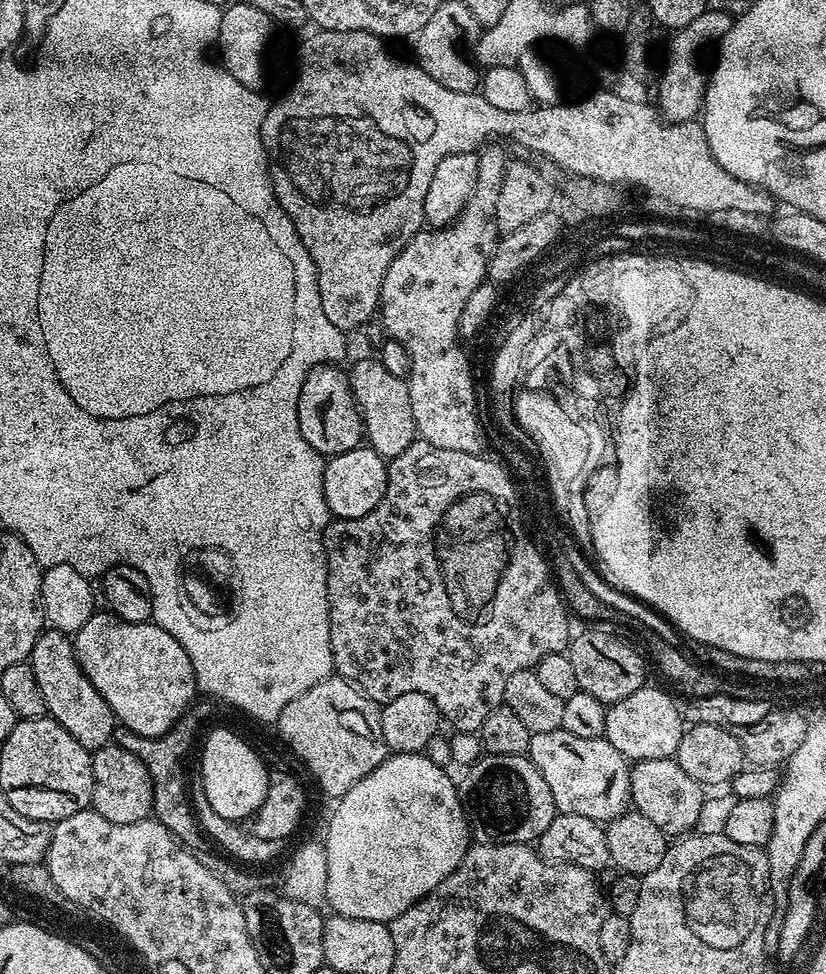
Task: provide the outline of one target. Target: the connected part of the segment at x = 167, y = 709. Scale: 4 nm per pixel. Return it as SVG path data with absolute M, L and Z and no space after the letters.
M96 610L89 621L74 634L76 661L90 678L94 690L106 698L112 713L123 727L143 736L161 736L176 725L178 718L192 707L198 696L196 675L184 645L179 644L155 622L135 624L113 616L107 610Z

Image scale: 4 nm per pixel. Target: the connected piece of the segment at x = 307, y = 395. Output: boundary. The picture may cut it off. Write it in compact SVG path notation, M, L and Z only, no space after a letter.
M329 362L317 364L310 374L306 374L306 382L302 382L302 390L298 394L298 426L306 442L310 442L310 446L325 458L361 447L365 439L364 420L352 397L345 369Z

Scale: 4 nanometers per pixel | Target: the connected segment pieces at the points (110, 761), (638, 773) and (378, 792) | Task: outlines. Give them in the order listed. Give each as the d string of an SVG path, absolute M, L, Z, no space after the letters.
M114 742L95 749L92 752L92 773L94 790L90 807L93 812L102 814L102 818L115 824L142 822L153 815L152 779L144 763L134 754L130 754L130 750Z
M650 758L638 760L631 765L632 787L631 807L640 812L654 826L658 826L669 838L680 838L697 827L699 814L706 799L705 789L674 758Z
M398 752L389 755L373 772L366 774L345 796L339 797L336 809L332 812L332 821L328 824L328 837L322 840L326 850L328 865L326 866L326 904L332 907L331 911L337 916L346 918L362 918L370 922L391 922L398 918L406 910L410 910L412 904L417 904L430 890L437 888L441 882L462 862L470 847L470 825L466 815L465 805L462 803L461 793L458 791L458 784L448 777L445 769L439 768L427 754L418 752Z

